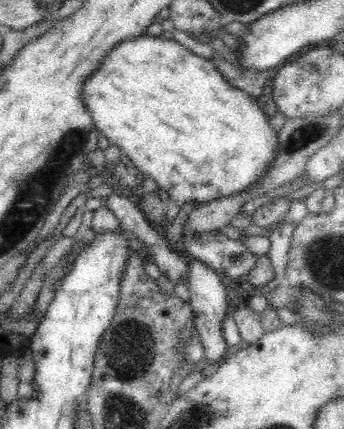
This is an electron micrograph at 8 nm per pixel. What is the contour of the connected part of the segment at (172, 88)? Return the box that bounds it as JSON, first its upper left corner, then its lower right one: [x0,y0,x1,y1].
[83,36,278,226]

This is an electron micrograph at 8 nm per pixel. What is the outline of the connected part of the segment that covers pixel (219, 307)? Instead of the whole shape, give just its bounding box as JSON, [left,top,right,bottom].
[188,258,230,364]

